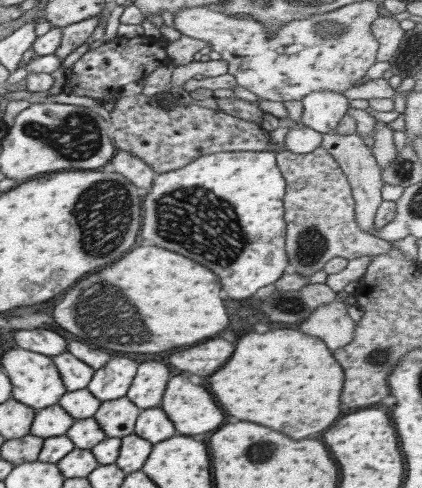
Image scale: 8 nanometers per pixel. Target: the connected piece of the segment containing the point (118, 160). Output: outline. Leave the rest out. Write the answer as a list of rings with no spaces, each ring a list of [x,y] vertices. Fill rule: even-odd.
[[[116,150],[110,162],[115,172],[124,175],[137,187],[150,189],[154,177],[157,175],[150,165],[127,150]]]

